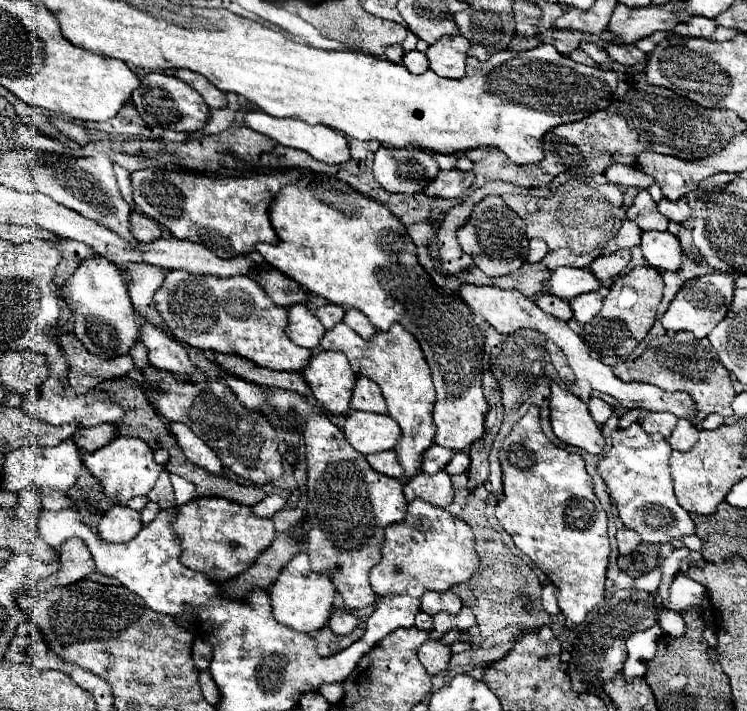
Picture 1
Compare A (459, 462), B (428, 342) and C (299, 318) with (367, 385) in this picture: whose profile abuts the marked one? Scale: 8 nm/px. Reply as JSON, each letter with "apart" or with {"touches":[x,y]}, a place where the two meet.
{"A":"apart","B":"apart","C":"apart"}

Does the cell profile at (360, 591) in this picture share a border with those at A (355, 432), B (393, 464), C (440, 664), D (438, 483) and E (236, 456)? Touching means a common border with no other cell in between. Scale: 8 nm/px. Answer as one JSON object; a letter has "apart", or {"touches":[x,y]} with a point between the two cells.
{"A":{"touches":[352,445]},"B":{"touches":[380,472]},"C":"apart","D":{"touches":[403,492]},"E":{"touches":[235,394]}}

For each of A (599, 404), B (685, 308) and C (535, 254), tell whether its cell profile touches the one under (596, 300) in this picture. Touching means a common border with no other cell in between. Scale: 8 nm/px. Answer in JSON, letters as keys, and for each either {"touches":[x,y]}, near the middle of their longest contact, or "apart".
{"A":"apart","B":"apart","C":"apart"}

